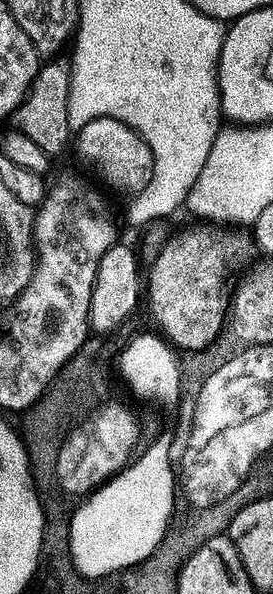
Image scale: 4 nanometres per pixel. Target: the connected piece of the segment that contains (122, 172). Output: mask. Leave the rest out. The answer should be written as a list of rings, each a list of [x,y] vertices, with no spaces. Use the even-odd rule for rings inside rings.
[[[101,118],[92,124],[81,127],[79,136],[76,138],[76,146],[78,142],[78,154],[111,186],[114,190],[132,190],[131,192],[139,192],[153,178],[153,152],[149,150],[149,144],[139,136],[137,131],[130,126],[125,126],[123,122],[117,122],[111,118]]]

